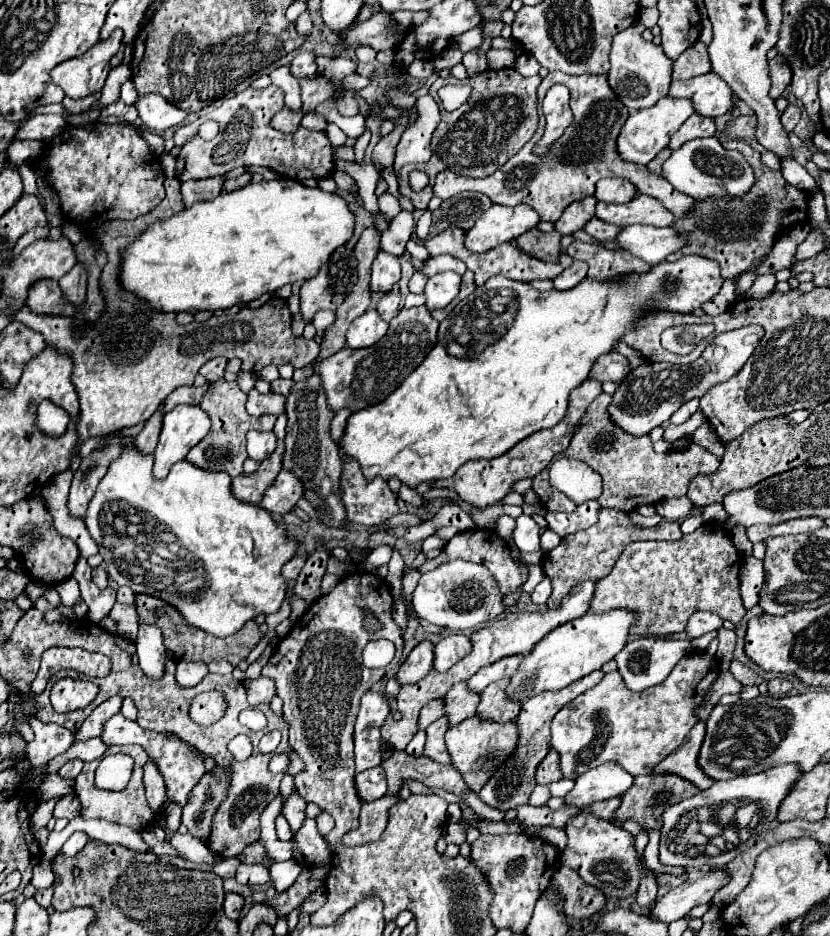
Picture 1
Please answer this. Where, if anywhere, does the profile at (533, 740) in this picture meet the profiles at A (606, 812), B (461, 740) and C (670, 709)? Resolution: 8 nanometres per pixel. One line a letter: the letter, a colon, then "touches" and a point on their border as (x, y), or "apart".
A: apart
B: touches (506, 759)
C: touches (568, 703)

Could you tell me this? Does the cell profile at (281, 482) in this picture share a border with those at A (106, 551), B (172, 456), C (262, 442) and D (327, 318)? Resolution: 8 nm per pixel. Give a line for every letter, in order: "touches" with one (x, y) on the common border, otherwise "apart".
A: touches (263, 508)
B: apart
C: apart
D: apart

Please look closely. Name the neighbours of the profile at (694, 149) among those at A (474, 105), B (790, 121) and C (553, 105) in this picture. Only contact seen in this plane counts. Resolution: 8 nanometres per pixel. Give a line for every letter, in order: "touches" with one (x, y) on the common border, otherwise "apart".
A: apart
B: apart
C: apart

